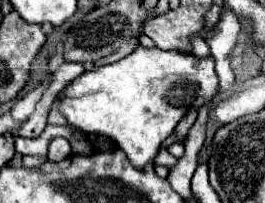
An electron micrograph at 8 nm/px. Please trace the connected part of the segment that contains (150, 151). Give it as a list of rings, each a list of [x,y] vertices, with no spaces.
[[[138,47],[128,57],[104,67],[94,67],[92,71],[84,71],[80,77],[70,81],[62,91],[58,111],[72,127],[84,131],[86,135],[98,133],[110,137],[116,143],[116,147],[120,147],[126,153],[126,157],[136,169],[144,169],[146,165],[154,163],[162,147],[162,141],[176,129],[184,113],[190,107],[200,109],[210,97],[216,95],[216,89],[218,89],[218,77],[214,73],[212,57],[196,59],[194,55],[184,55],[178,51],[162,51],[158,47],[152,49]]]

